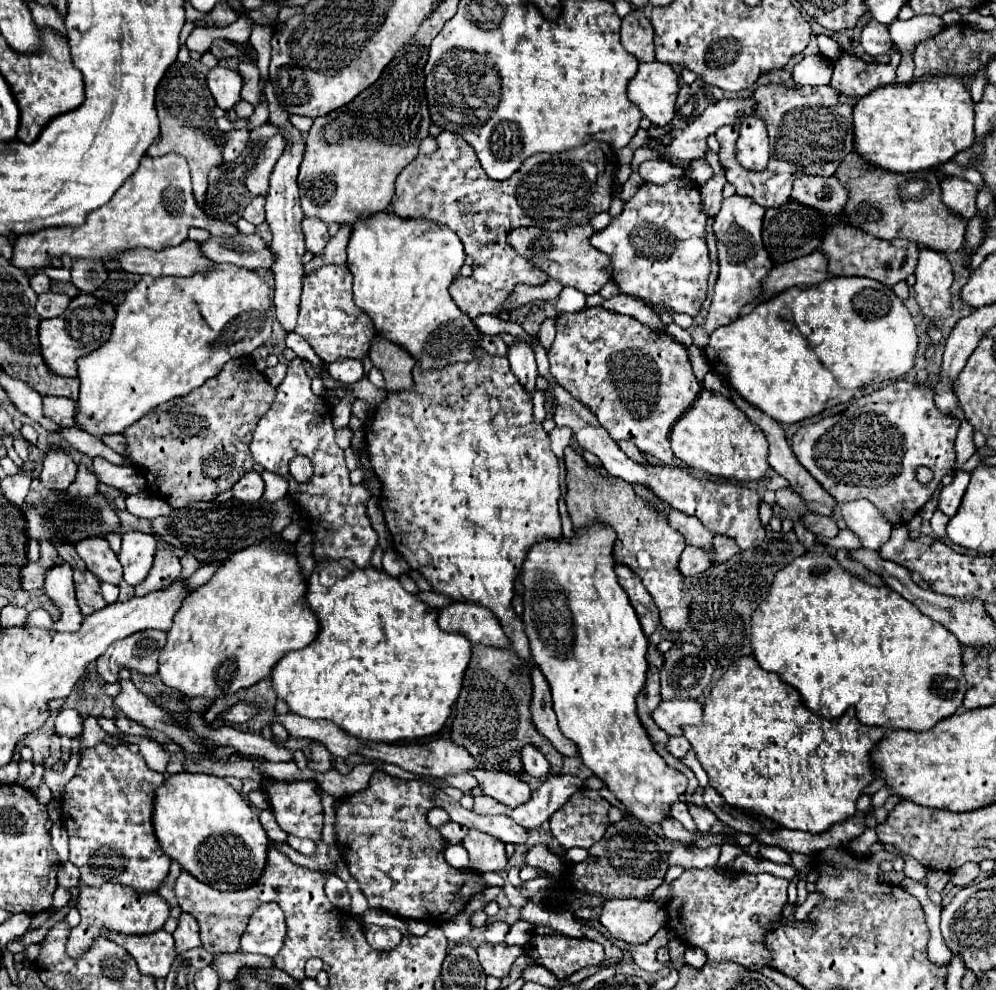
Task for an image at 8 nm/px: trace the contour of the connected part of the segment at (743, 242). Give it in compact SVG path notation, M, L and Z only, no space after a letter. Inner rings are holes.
M730 196L722 202L720 212L714 218L714 234L718 238L718 260L720 260L720 276L714 286L712 306L706 318L706 332L714 332L720 326L726 326L738 318L742 306L750 304L756 294L760 294L762 278L772 270L772 262L762 244L762 218L764 208L752 202L752 198Z

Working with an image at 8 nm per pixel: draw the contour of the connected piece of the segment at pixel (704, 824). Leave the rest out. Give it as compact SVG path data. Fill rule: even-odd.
M686 802L686 806L688 806L688 812L690 812L690 816L694 818L694 822L696 822L696 828L700 830L700 832L708 832L716 822L718 822L718 818L708 810L708 808L698 808L698 806L694 806L694 804L690 804L690 802Z

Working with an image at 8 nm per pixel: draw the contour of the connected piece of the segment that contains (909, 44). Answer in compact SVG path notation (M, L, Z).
M914 16L910 20L896 20L890 24L890 34L900 52L912 54L924 38L936 36L944 28L940 16Z

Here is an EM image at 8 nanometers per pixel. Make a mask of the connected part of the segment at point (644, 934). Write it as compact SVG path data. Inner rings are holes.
M608 900L602 906L600 922L610 936L638 936L640 944L644 944L660 928L668 926L666 916L666 908L658 902Z

